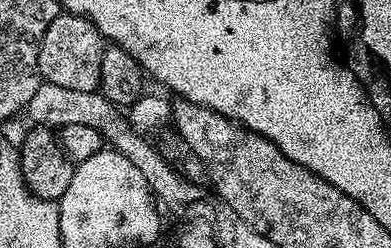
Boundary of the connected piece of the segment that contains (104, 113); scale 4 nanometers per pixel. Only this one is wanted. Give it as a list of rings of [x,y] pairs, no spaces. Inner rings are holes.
[[[44,82],[38,87],[36,94],[32,94],[24,112],[25,115],[30,115],[29,123],[34,126],[59,130],[70,123],[83,123],[98,130],[103,141],[113,151],[124,154],[124,158],[128,158],[128,162],[132,162],[132,166],[136,166],[136,170],[144,174],[144,182],[148,182],[155,201],[163,209],[171,208],[174,212],[182,212],[186,204],[193,202],[194,195],[200,192],[199,185],[190,184],[178,177],[176,170],[165,160],[157,147],[151,141],[149,144],[146,141],[149,139],[133,127],[127,113],[118,105],[108,102],[108,98],[104,98],[104,94],[100,91],[68,90],[68,86],[56,86]]]

